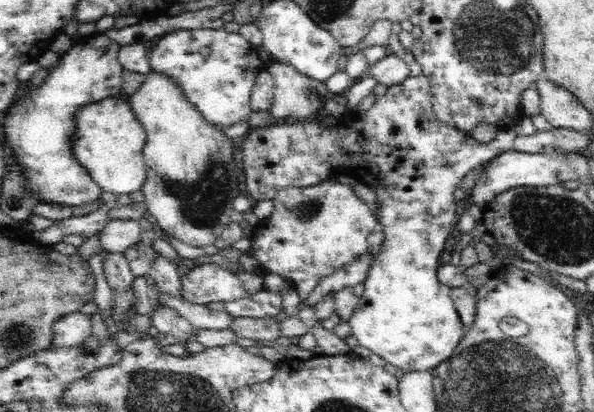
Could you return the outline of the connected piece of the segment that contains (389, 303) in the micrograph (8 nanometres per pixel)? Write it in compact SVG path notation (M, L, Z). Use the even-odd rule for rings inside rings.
M420 74L414 77L409 76L405 81L399 85L393 85L387 89L387 93L384 95L376 96L376 100L366 114L361 117L348 111L344 116L339 118L341 120L341 129L327 129L322 127L320 122L307 122L297 121L297 123L289 124L272 124L266 127L251 127L247 131L247 137L243 139L241 146L241 159L244 163L244 172L246 177L246 190L247 196L257 203L258 201L272 200L274 195L281 189L289 187L309 187L310 185L317 185L318 183L327 181L333 176L339 174L349 174L356 177L361 183L367 184L376 191L376 207L379 208L376 217L377 222L381 225L381 230L384 233L384 241L381 246L378 247L378 252L375 255L374 260L371 262L371 267L367 271L365 278L365 291L363 295L358 299L357 308L355 309L351 319L349 319L349 326L353 331L353 336L357 338L358 345L369 349L373 354L383 358L387 364L393 365L395 368L399 368L404 373L413 371L431 371L435 366L439 366L442 362L448 361L449 357L453 356L454 350L459 345L461 338L466 333L463 323L461 322L459 313L457 312L456 305L452 301L451 291L452 287L444 285L439 282L437 275L438 261L445 243L447 243L447 237L453 229L453 225L457 222L457 200L453 196L455 189L459 185L459 182L478 165L485 164L494 157L505 153L506 151L513 150L514 139L518 136L514 128L499 129L496 137L488 143L481 143L471 133L461 130L455 126L446 124L439 120L436 113L433 111L432 102L430 100L431 85L429 84L427 76Z

